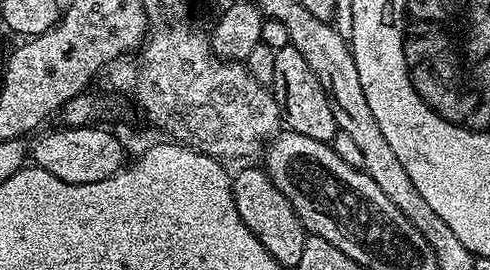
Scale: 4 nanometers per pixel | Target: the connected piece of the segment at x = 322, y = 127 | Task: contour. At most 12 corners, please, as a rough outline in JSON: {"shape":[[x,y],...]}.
{"shape":[[298,49],[276,51],[270,90],[287,130],[331,144],[328,91]]}

